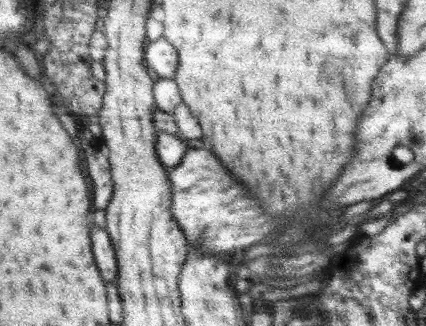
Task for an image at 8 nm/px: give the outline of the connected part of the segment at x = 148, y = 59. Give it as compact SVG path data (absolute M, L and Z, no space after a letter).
M164 38L157 39L146 45L144 61L161 78L172 79L178 66L178 51Z

